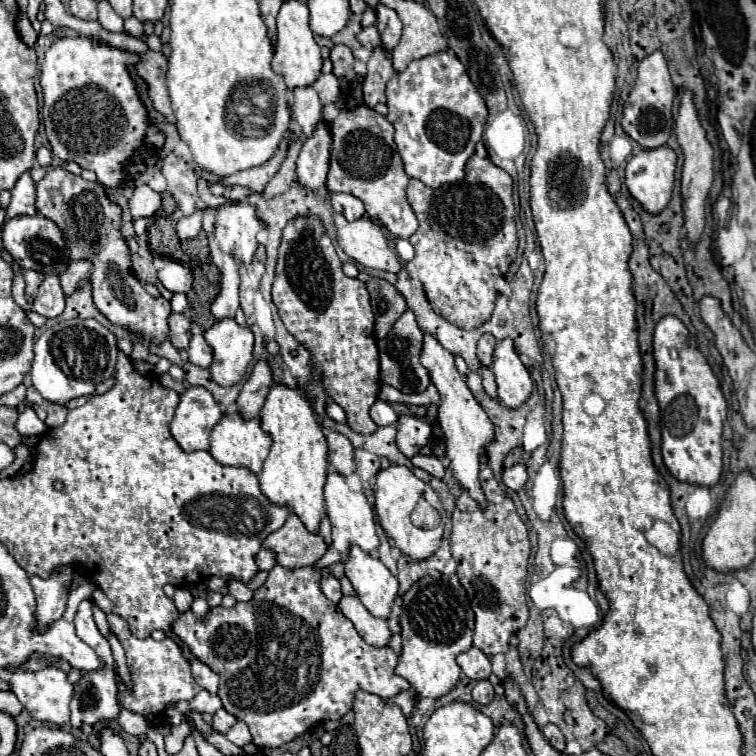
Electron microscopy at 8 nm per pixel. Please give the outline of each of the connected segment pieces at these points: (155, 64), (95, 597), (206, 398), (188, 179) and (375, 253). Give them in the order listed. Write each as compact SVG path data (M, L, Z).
M144 51L138 55L138 63L134 65L136 73L142 77L142 81L148 85L148 97L152 101L152 107L166 119L166 123L176 125L176 117L170 107L170 95L166 87L166 57L156 51Z
M96 589L96 591L92 593L92 601L94 601L94 605L100 607L104 613L110 613L110 611L112 611L112 601L110 601L100 589Z
M188 387L180 395L170 431L176 443L186 451L210 451L210 433L222 419L222 411L214 397L200 387Z
M168 153L162 159L160 171L168 181L168 193L174 197L178 209L184 215L192 215L194 209L196 209L194 203L198 199L194 167L190 163L186 163L182 157Z
M338 213L334 215L334 223L338 231L338 243L352 261L368 269L400 273L398 255L388 247L380 225L376 225L368 217L350 223Z

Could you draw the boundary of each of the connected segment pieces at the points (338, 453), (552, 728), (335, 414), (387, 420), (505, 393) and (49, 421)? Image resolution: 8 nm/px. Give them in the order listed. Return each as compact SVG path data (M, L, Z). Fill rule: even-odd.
M328 433L326 441L328 441L328 461L330 461L330 465L342 475L354 473L356 461L354 461L352 443L340 433Z
M548 723L548 725L542 729L542 733L544 733L546 741L548 741L556 751L564 751L564 747L566 747L566 743L564 743L564 735L560 733L560 729L558 729L556 725Z
M328 401L328 403L326 403L326 415L328 415L330 419L338 421L338 423L346 423L346 413L344 413L344 409L342 409L340 405L336 405L334 401Z
M380 399L370 407L370 417L376 425L394 425L398 419L394 409L386 401L380 401Z
M502 339L494 349L492 371L496 375L498 385L498 399L508 409L518 409L524 405L534 389L534 381L528 369L516 355L512 339Z
M52 403L52 405L46 407L46 413L48 413L48 417L46 417L46 425L48 425L48 427L60 427L60 425L64 423L64 419L66 419L68 409L62 407L62 405Z

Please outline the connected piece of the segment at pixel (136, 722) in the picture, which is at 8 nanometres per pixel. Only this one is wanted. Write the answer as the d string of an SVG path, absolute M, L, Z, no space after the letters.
M120 705L118 723L120 723L120 727L122 727L126 733L130 733L130 735L134 735L134 737L142 737L142 735L146 733L146 729L148 729L148 723L146 723L144 717L138 717L136 713L128 711L128 709L122 707L122 705Z

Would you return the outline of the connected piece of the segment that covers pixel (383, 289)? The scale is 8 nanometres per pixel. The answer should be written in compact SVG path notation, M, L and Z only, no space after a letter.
M370 277L368 281L368 291L370 291L370 301L372 301L372 311L376 315L374 323L374 335L376 337L386 337L388 331L392 329L394 321L406 311L406 301L404 297L384 279Z

